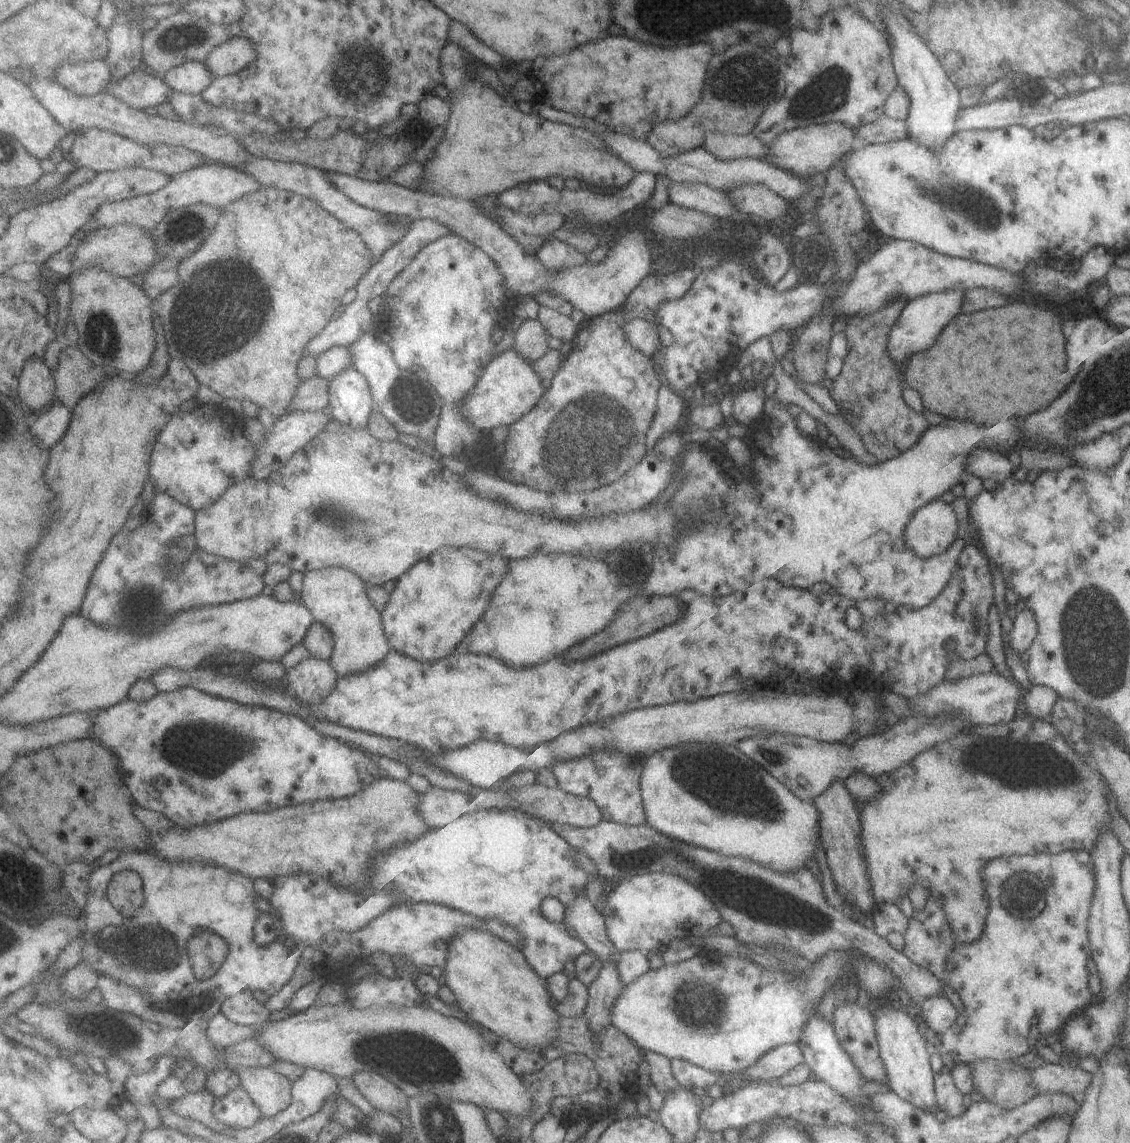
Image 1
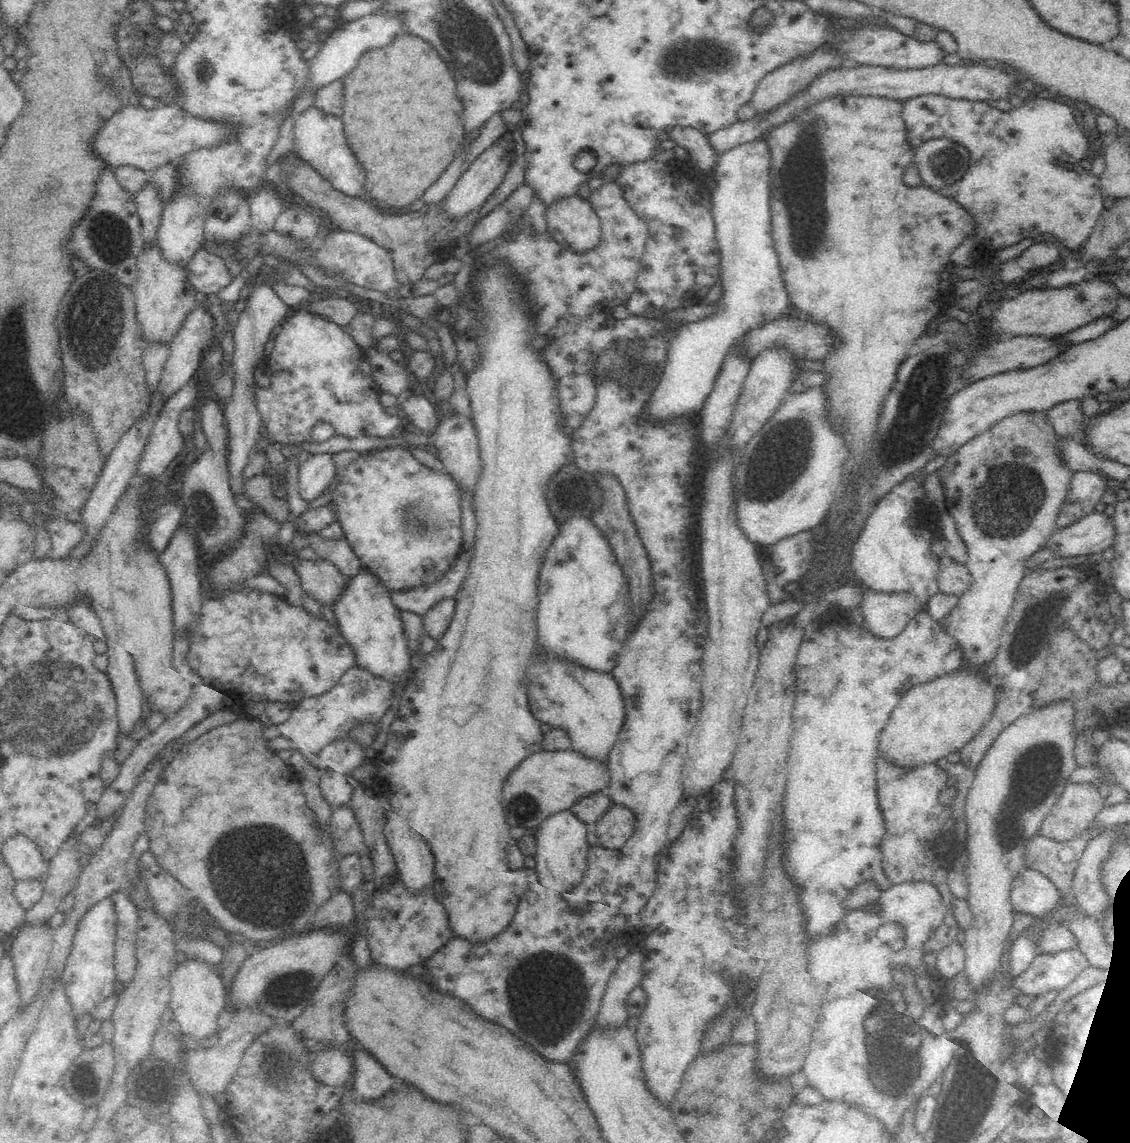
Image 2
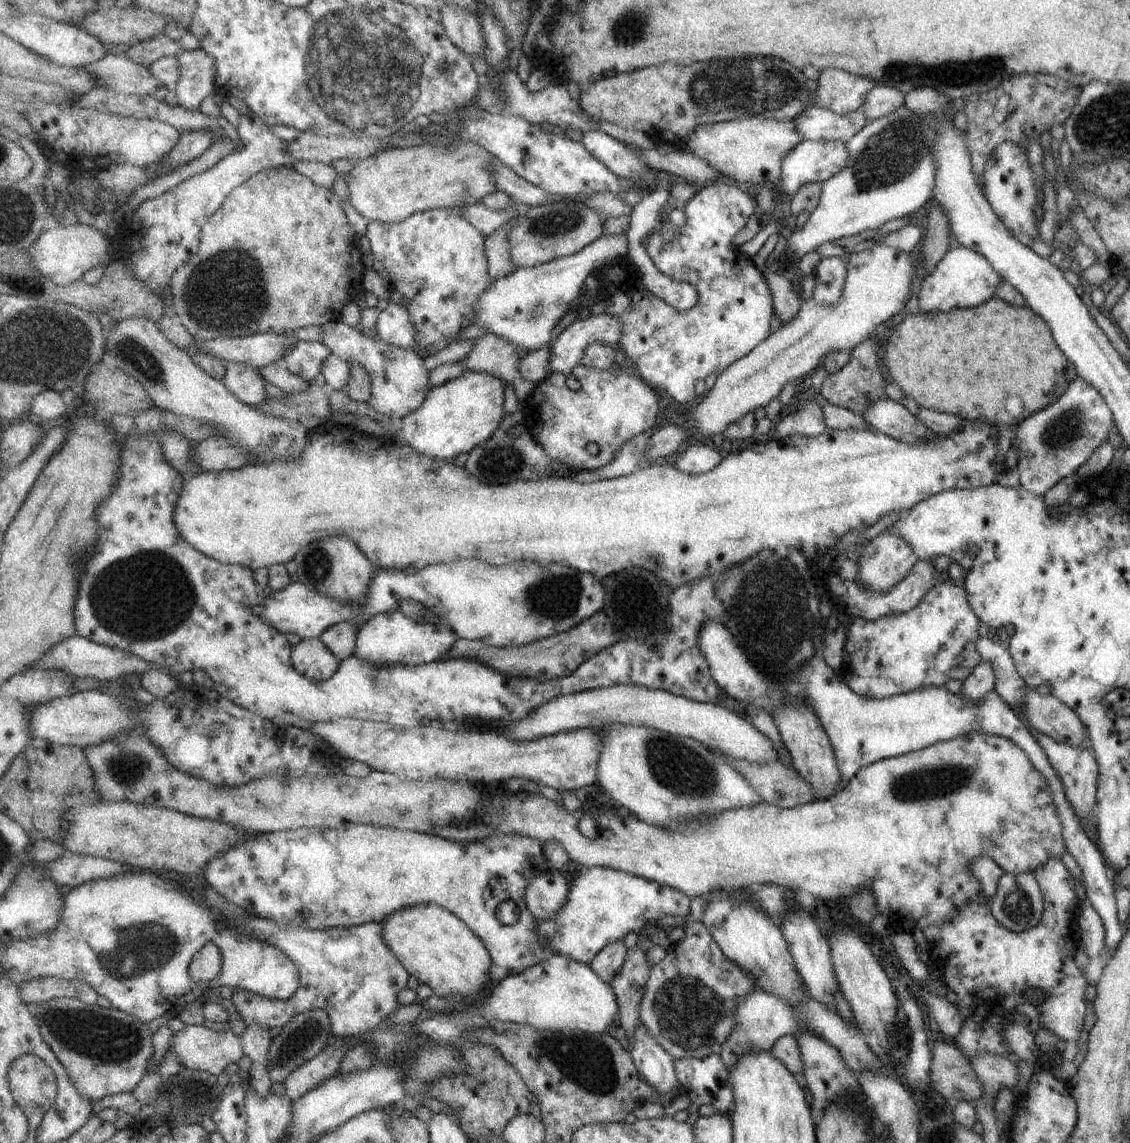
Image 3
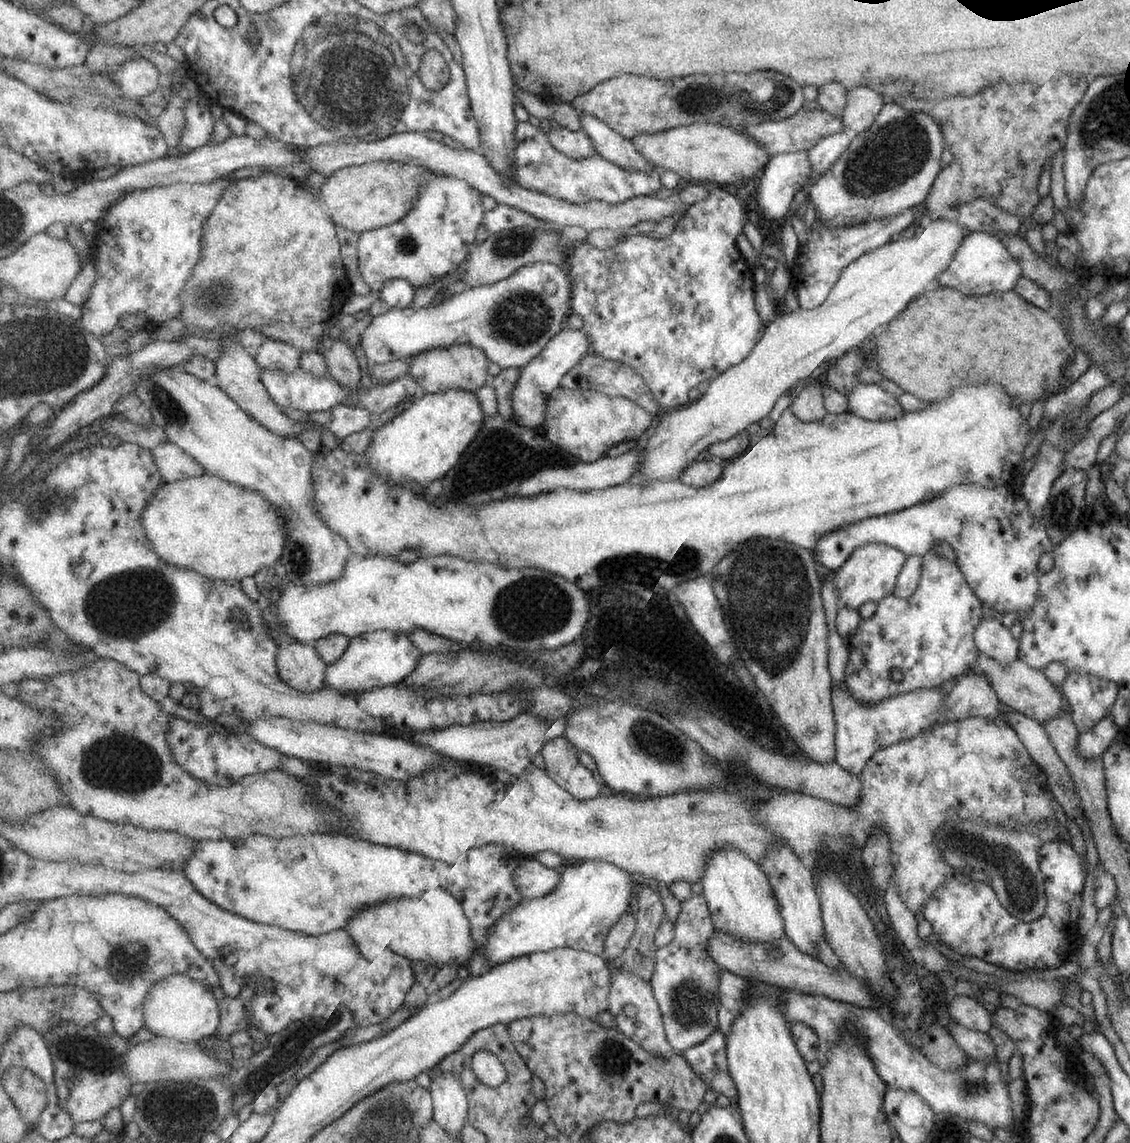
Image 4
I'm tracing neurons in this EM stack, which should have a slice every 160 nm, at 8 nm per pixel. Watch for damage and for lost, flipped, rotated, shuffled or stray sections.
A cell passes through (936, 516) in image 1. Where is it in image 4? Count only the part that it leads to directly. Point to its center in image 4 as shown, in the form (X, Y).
(869, 574)

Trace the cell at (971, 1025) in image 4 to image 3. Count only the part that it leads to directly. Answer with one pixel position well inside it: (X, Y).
(947, 1015)

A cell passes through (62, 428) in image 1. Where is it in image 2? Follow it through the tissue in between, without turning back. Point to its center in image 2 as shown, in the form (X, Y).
(370, 1079)

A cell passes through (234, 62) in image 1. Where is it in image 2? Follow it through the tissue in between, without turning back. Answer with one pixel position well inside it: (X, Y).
(24, 859)

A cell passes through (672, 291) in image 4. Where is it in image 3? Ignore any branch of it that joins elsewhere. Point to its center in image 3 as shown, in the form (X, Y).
(672, 349)

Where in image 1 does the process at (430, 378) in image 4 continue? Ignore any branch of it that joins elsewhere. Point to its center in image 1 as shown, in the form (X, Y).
(531, 339)

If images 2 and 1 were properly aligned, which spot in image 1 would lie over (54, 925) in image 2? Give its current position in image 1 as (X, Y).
(144, 105)

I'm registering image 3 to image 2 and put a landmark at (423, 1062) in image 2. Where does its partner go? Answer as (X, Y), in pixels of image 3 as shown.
(64, 482)

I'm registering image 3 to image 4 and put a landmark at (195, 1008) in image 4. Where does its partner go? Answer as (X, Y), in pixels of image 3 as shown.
(201, 1000)

